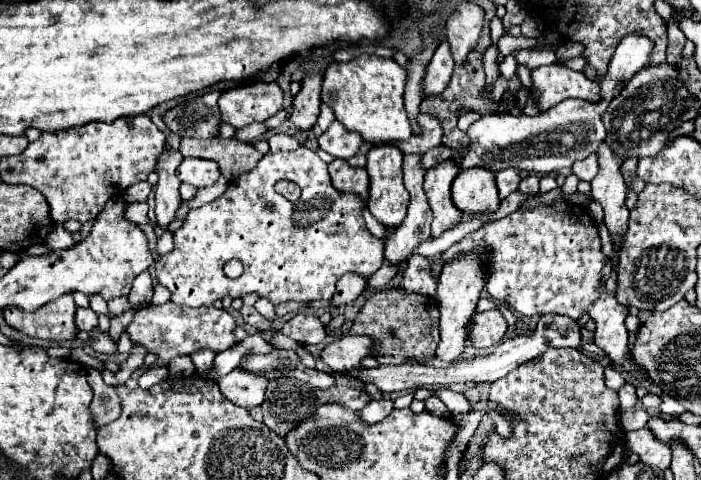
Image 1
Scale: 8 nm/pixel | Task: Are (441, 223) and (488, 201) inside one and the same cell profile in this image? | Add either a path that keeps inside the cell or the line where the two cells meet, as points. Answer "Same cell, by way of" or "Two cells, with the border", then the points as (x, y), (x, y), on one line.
Two cells, with the border (461, 170), (452, 183), (451, 196), (454, 205), (463, 213)

